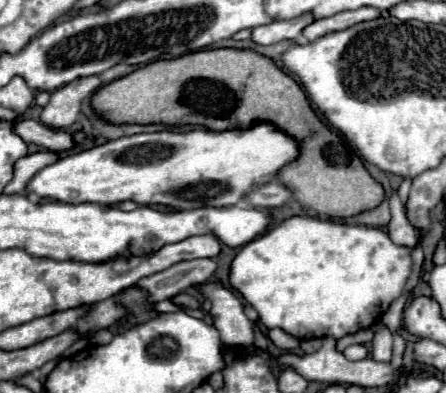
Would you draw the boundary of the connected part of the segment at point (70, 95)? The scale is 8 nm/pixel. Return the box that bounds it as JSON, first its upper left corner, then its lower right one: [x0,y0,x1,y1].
[40,77,100,129]

